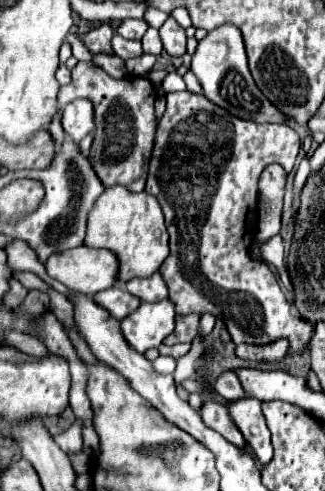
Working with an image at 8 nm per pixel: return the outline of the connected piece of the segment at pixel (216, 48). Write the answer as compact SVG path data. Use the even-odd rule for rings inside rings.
M232 23L220 25L220 29L212 29L202 41L198 41L196 53L192 55L190 69L200 79L204 95L228 109L232 115L240 119L252 119L256 123L286 123L288 117L282 115L256 87L248 65L246 65L246 49L240 29Z

